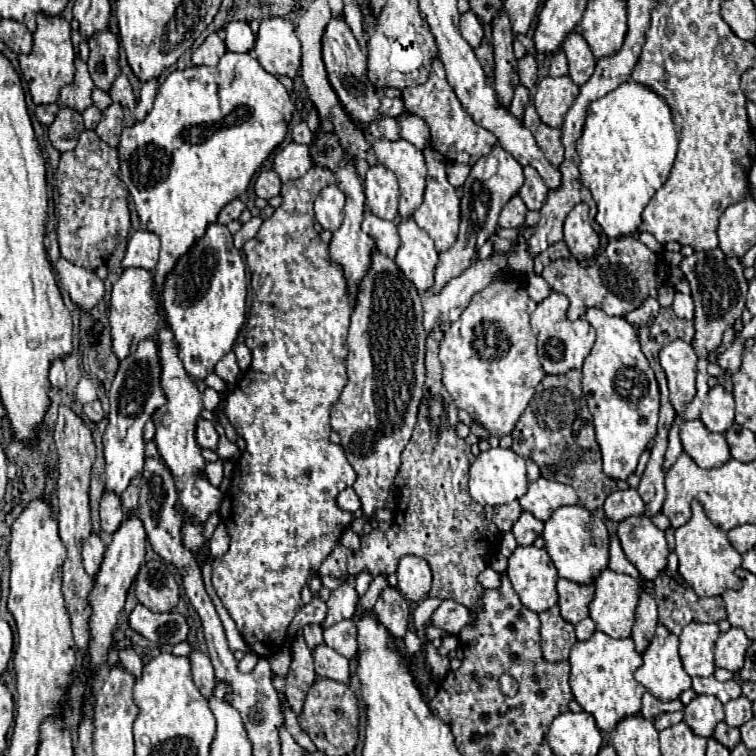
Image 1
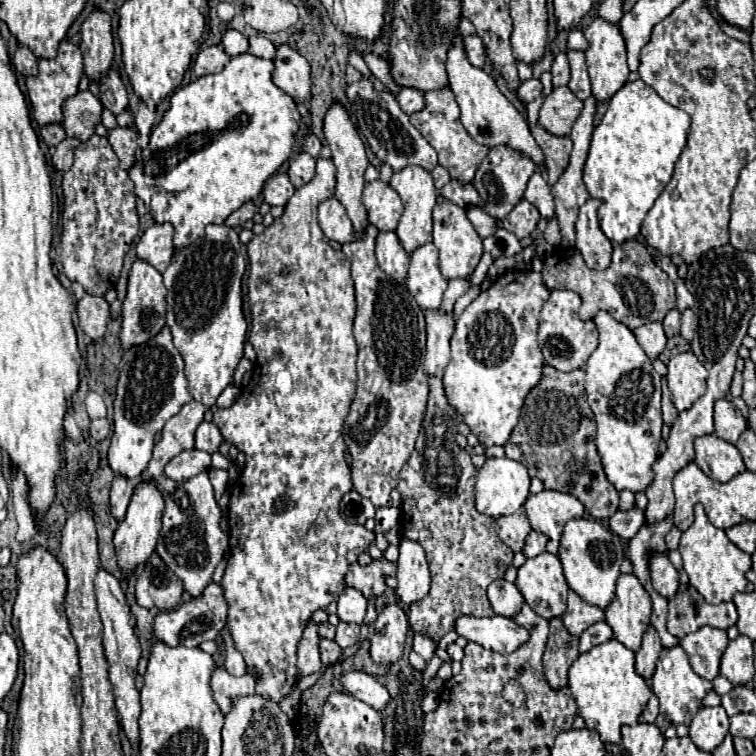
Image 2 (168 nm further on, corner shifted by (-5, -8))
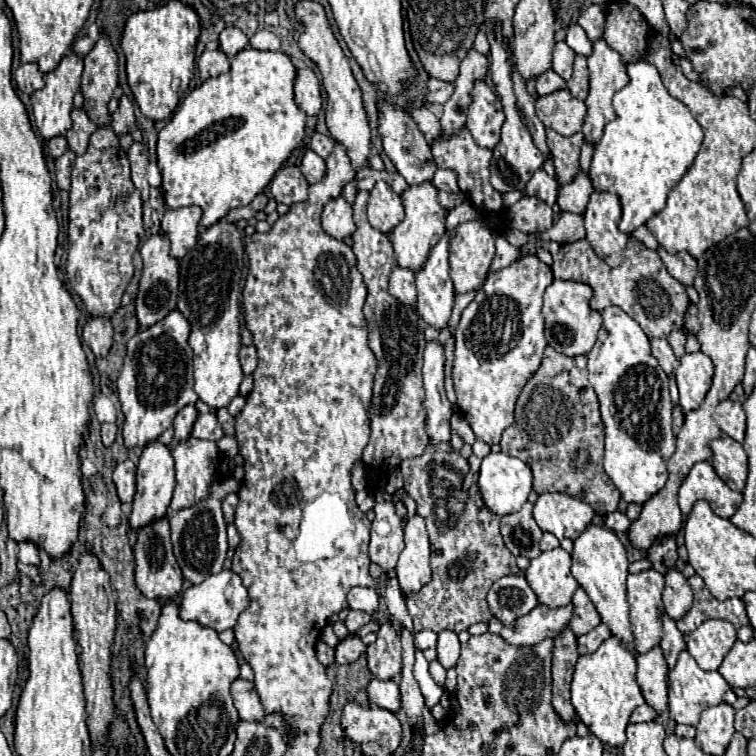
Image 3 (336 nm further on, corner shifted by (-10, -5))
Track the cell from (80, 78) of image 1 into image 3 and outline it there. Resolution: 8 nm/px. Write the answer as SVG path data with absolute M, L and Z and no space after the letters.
M74 108L72 110L72 128L66 134L68 148L74 150L76 154L84 154L88 148L88 140L96 128L98 128L98 124L94 120L90 120L90 116L84 108L78 108L78 110Z

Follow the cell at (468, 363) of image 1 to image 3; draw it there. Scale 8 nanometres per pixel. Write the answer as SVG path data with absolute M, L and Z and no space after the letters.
M526 254L508 268L492 272L474 302L462 312L456 330L452 380L464 418L476 438L486 444L498 444L502 432L514 424L516 400L526 380L534 376L542 362L542 352L548 346L544 338L542 296L552 280L550 266Z

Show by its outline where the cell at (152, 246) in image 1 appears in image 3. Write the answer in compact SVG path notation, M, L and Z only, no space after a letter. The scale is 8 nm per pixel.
M198 206L166 210L162 218L160 234L168 238L170 256L174 256L176 260L182 260L182 256L186 256L186 252L196 244L200 214L202 212Z

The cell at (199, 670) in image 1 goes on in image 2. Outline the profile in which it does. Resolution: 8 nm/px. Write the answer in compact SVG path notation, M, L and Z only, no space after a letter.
M217 669L213 673L211 687L213 687L213 695L221 711L229 713L237 697L255 693L255 679L249 673L245 673L243 677L233 677L225 669Z

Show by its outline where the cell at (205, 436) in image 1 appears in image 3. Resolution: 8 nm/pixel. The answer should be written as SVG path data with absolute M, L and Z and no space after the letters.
M210 412L210 414L200 414L198 420L194 422L192 436L194 436L194 438L200 438L200 440L218 442L218 440L224 436L224 432L222 432L220 422L216 420L216 414L214 414L214 412Z

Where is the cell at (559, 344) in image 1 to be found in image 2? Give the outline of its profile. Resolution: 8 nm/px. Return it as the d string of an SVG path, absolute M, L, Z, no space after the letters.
M551 291L549 299L541 307L539 317L539 345L545 357L545 363L559 371L581 369L589 355L597 349L597 327L593 321L579 319L581 297L575 291Z

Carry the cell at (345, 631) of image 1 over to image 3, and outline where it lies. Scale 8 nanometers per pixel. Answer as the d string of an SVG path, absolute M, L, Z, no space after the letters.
M350 610L350 614L348 614L348 618L344 620L344 624L346 624L346 628L348 628L348 632L350 634L356 634L364 624L368 624L372 620L372 614L368 614L368 612L358 612L358 610Z

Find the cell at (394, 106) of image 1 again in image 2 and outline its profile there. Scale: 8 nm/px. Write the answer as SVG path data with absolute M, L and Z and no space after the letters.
M401 87L401 93L397 95L399 97L399 105L401 109L411 115L411 113L417 113L425 107L425 93L421 93L419 89L413 89L413 87Z

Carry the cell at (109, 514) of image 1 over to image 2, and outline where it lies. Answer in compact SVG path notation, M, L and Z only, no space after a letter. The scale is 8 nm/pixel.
M115 475L113 485L111 485L111 513L117 521L121 521L125 517L125 511L127 511L135 485L137 485L135 479L127 479L125 475Z

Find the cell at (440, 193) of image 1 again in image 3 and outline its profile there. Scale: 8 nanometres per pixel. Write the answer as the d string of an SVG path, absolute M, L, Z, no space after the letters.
M480 220L462 222L448 234L450 234L450 276L456 292L464 294L480 288L486 280L490 262L494 258L494 234Z

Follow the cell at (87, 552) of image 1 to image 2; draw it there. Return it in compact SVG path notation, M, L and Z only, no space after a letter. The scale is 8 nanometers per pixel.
M99 571L97 579L95 579L95 591L97 591L97 607L101 613L101 621L103 621L103 645L105 645L105 657L109 661L109 679L113 683L113 693L115 693L115 705L117 705L117 713L121 719L121 727L125 731L125 735L129 737L131 745L135 749L139 749L139 715L141 715L141 703L139 703L139 691L135 689L135 675L137 675L137 661L141 657L141 647L135 635L133 625L129 623L129 605L125 601L125 595L119 587L119 579L109 575L107 571Z

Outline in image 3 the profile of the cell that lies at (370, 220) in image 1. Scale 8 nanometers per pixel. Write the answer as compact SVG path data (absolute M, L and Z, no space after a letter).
M398 264L392 268L390 274L390 294L396 296L400 302L414 306L416 304L416 286L414 286L414 272L408 268L400 268Z

